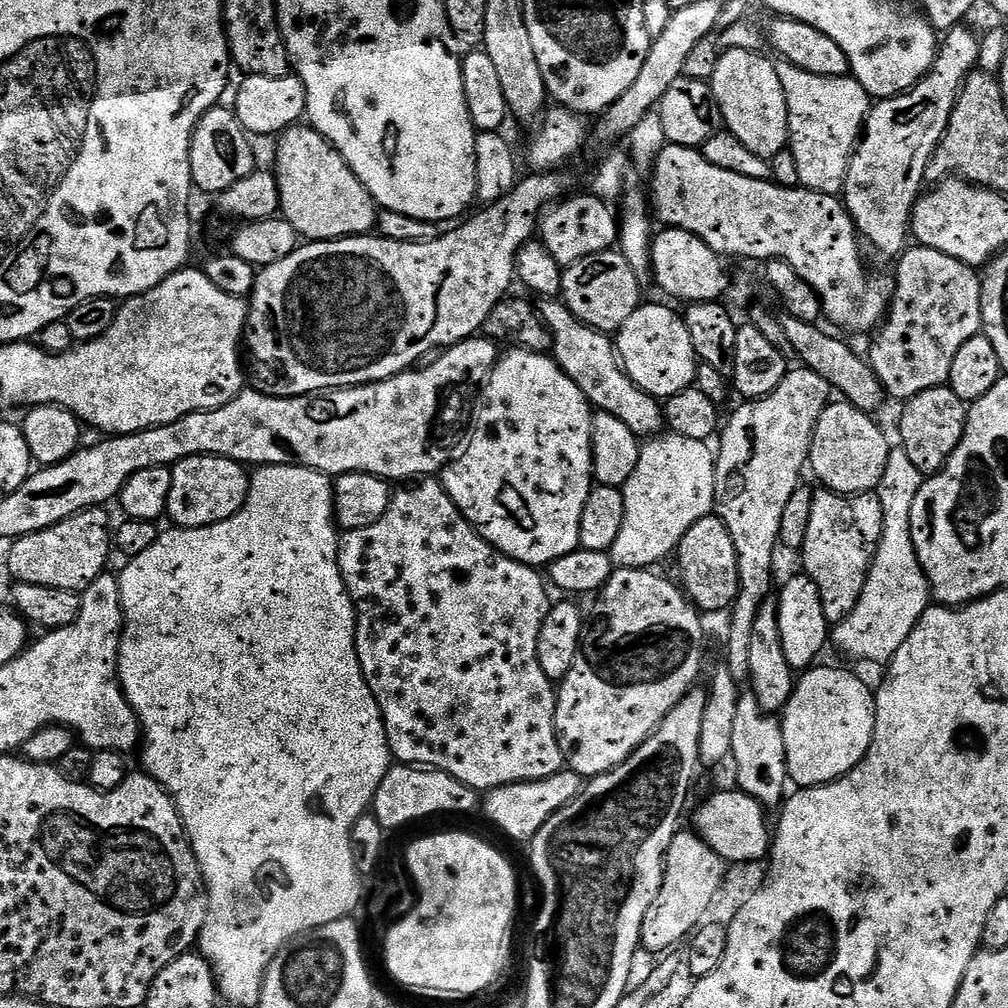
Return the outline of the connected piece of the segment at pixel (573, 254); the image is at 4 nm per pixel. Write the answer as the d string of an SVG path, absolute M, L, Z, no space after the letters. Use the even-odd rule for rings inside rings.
M595 194L561 199L543 213L538 224L538 239L554 254L554 262L566 269L590 254L609 251L618 240L618 216L613 205Z

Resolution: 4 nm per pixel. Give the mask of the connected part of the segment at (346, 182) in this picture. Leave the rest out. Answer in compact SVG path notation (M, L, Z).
M301 122L281 132L275 144L274 175L280 191L280 212L305 241L340 240L343 236L362 236L375 229L376 201L321 132Z

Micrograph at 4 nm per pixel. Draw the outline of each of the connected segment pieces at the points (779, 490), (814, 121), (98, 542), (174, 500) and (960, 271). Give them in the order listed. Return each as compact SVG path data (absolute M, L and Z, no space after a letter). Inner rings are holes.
M798 366L789 369L782 382L762 399L743 401L725 423L720 434L720 448L716 450L715 506L714 514L719 517L734 539L735 554L738 557L739 594L730 610L730 626L726 642L724 666L736 683L748 681L750 668L751 631L758 610L769 597L772 582L772 564L779 545L782 513L790 498L801 485L802 468L807 465L809 448L812 445L814 426L821 412L831 401L832 389L829 383L816 371Z
M777 59L775 65L782 94L786 94L788 148L798 166L800 187L831 196L843 193L852 154L870 111L868 92L851 74L826 78L822 74L810 74L789 60Z
M103 507L87 508L85 512L74 514L46 530L11 541L9 548L12 549L8 552L8 572L13 576L11 579L22 584L54 586L58 590L83 593L85 588L96 583L99 576L105 575L108 551L112 552L114 548L114 536L110 530L108 533L108 516L104 511Z
M191 456L185 460L179 460L178 463L171 465L172 481L170 482L170 498L168 499L167 519L172 519L171 523L177 528L205 528L211 524L222 522L226 518L230 518L242 505L246 502L246 498L250 495L250 472L245 465L234 462L230 458L222 458L221 456Z
M919 246L909 247L895 264L896 289L891 289L888 311L878 331L871 337L872 345L866 351L866 359L885 393L891 399L893 396L899 402L907 402L922 394L922 390L945 387L958 350L962 350L962 345L970 342L970 338L981 335L984 326L981 273L958 262L958 258L950 258L950 254L942 254L942 250Z

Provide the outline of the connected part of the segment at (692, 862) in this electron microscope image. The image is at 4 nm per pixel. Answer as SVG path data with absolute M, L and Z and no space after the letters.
M677 831L664 853L662 886L658 890L658 898L654 898L654 906L646 910L646 918L642 922L640 943L645 949L660 952L658 954L675 949L680 944L679 940L687 941L696 931L726 871L726 862L720 855L710 850L699 836L684 831Z

